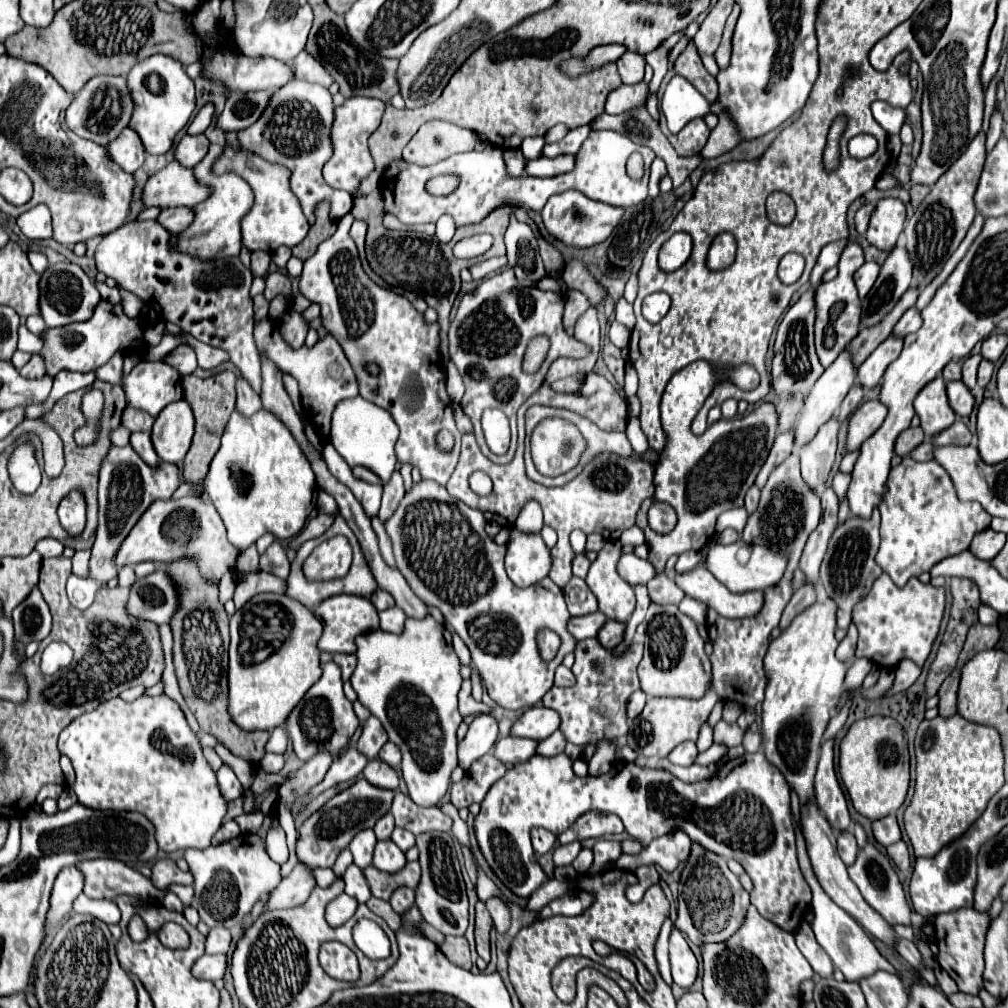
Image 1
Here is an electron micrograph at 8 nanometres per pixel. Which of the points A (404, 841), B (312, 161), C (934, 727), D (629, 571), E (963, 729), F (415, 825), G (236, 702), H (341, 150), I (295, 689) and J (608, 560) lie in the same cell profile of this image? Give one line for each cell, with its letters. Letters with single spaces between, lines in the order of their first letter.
A
B
C E
D
F
G I
H
J

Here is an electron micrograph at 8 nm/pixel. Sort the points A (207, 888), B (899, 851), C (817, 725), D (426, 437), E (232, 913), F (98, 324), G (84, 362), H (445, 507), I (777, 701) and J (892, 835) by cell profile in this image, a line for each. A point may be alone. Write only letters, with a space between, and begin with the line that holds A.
A E
B
C I
D
F G
H
J

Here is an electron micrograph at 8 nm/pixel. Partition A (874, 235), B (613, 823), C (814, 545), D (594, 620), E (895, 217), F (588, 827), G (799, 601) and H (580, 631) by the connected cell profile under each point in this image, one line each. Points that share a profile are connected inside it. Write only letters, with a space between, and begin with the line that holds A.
A E
B F
C
D H
G

